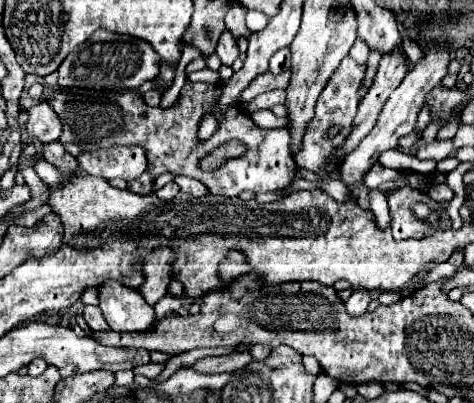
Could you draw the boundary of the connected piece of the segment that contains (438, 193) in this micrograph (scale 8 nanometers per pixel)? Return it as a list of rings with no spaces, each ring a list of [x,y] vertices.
[[[433,184],[429,190],[429,196],[437,202],[443,202],[443,200],[453,200],[455,192],[447,184]]]

